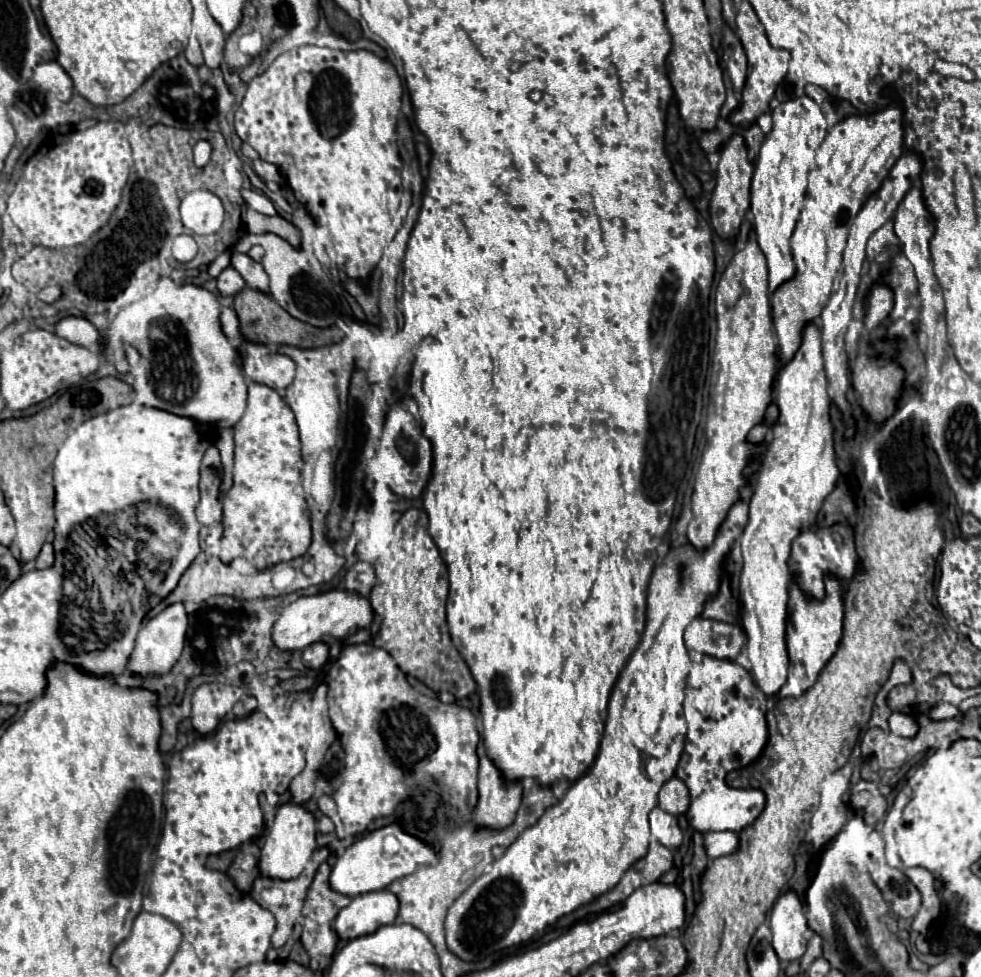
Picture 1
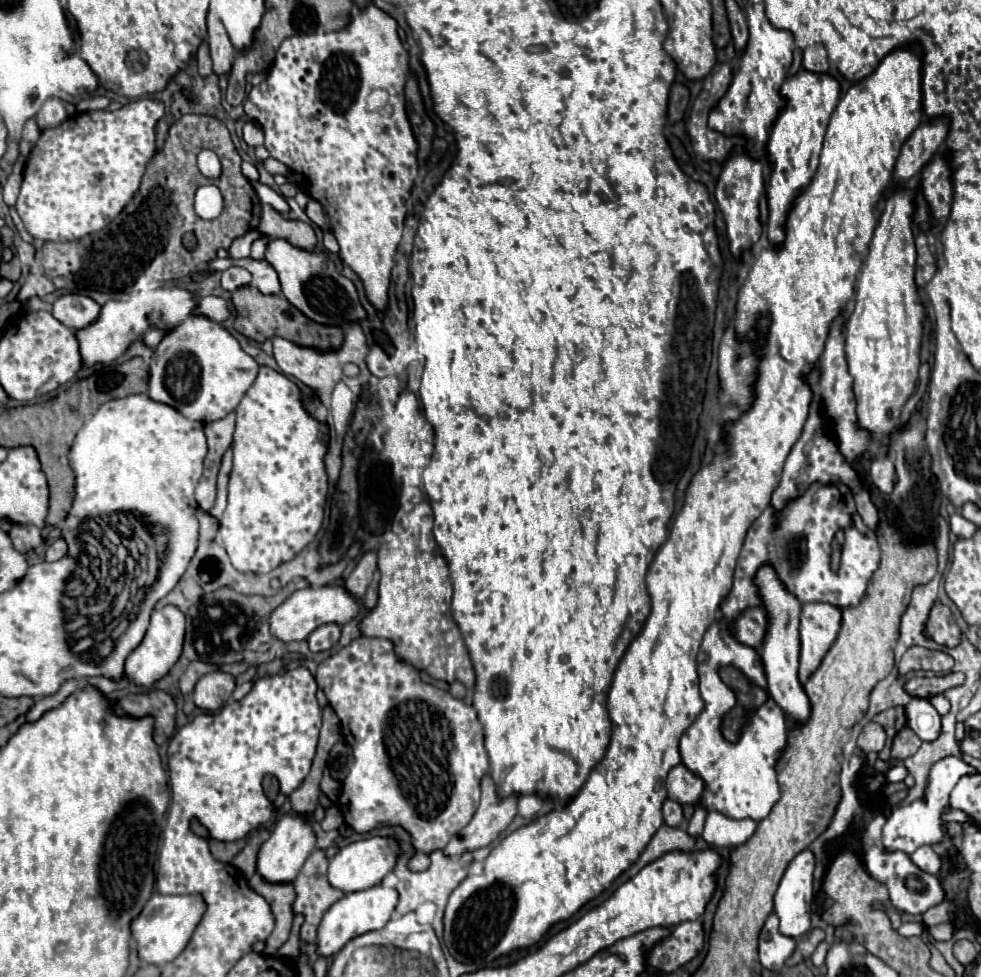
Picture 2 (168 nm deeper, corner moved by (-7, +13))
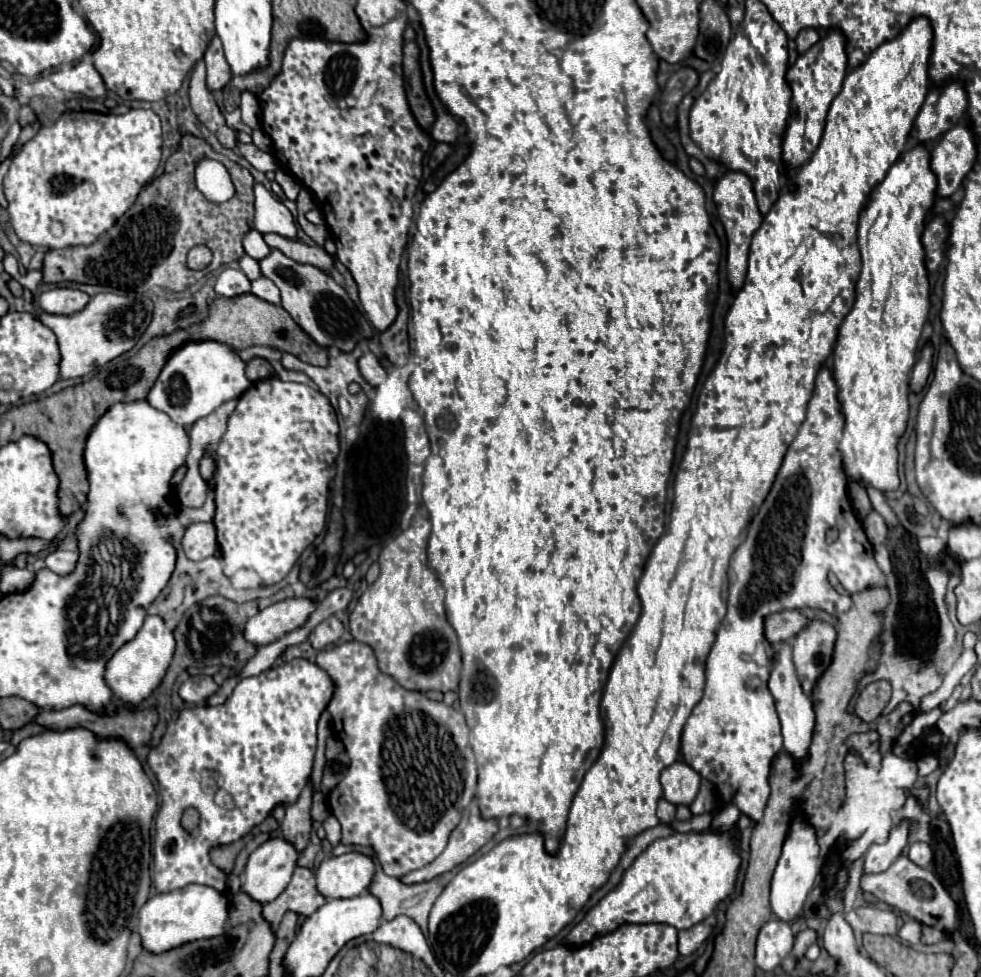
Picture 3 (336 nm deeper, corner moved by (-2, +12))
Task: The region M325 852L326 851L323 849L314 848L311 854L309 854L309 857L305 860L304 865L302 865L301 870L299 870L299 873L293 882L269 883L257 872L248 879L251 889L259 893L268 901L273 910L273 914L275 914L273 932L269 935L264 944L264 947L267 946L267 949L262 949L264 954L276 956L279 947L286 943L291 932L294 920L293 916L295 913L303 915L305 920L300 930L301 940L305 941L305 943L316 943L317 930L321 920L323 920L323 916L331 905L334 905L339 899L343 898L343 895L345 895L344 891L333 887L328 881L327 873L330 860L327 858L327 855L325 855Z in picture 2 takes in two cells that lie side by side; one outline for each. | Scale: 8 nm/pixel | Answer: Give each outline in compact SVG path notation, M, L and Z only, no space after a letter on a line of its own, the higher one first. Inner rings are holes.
M314 848L305 860L297 877L293 880L297 898L293 903L294 914L304 916L300 937L305 943L317 941L317 930L323 916L331 905L345 895L344 891L333 887L327 878L329 859L325 850Z
M255 872L248 879L249 886L263 896L271 905L273 914L275 914L275 925L273 932L267 938L262 949L264 954L276 956L279 947L286 943L291 932L293 924L293 903L297 898L293 882L269 883Z

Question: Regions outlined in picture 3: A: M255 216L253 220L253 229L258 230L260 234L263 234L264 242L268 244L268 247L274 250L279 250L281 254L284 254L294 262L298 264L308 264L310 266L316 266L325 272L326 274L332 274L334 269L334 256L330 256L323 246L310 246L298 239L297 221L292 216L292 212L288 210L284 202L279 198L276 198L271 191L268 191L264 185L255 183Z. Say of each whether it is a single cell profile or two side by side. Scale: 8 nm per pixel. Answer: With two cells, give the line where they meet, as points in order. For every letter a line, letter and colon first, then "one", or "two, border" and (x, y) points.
A: two, border (263, 235), (273, 232), (298, 240)

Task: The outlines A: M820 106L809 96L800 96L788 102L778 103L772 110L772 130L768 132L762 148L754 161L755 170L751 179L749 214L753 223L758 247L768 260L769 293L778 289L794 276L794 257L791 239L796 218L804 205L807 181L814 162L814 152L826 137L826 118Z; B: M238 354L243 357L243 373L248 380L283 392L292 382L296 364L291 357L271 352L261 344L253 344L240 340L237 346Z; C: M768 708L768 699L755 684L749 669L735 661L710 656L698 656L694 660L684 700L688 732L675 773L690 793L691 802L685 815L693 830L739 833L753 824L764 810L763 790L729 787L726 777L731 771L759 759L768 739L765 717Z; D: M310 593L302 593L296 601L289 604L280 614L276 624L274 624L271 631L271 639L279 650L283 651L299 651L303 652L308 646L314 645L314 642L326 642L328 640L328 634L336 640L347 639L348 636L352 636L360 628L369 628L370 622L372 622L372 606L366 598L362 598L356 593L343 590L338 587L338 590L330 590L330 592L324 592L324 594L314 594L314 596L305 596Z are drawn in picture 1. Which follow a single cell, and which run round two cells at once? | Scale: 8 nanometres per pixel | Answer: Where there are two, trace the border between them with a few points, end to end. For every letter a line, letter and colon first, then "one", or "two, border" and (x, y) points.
A: one
B: one
C: one
D: one

